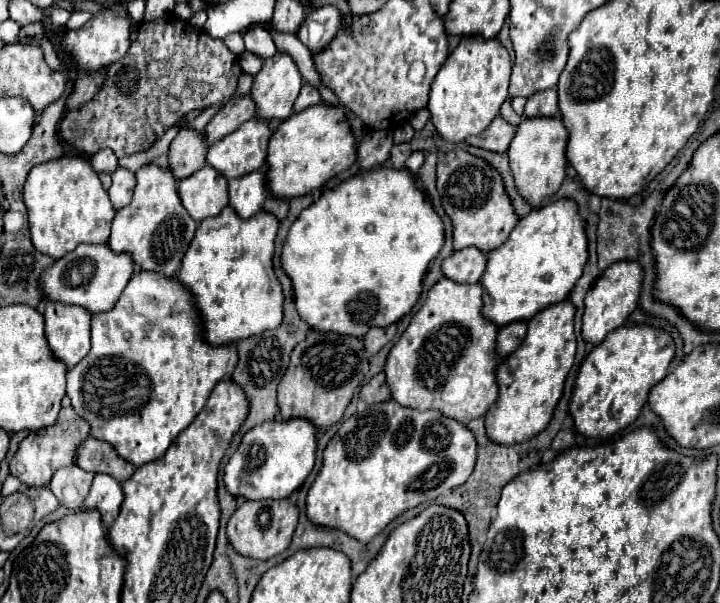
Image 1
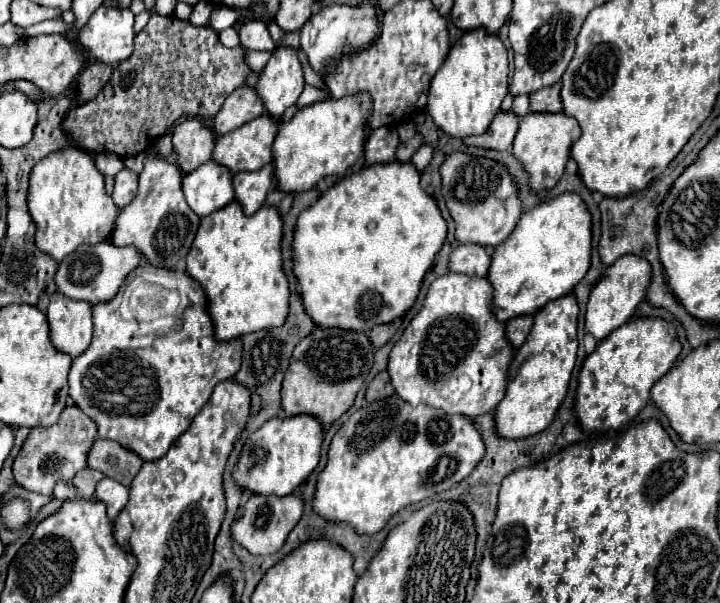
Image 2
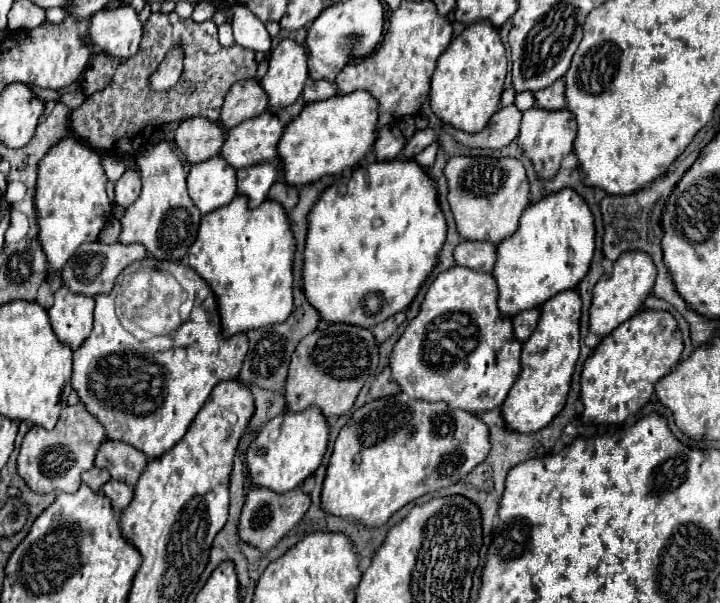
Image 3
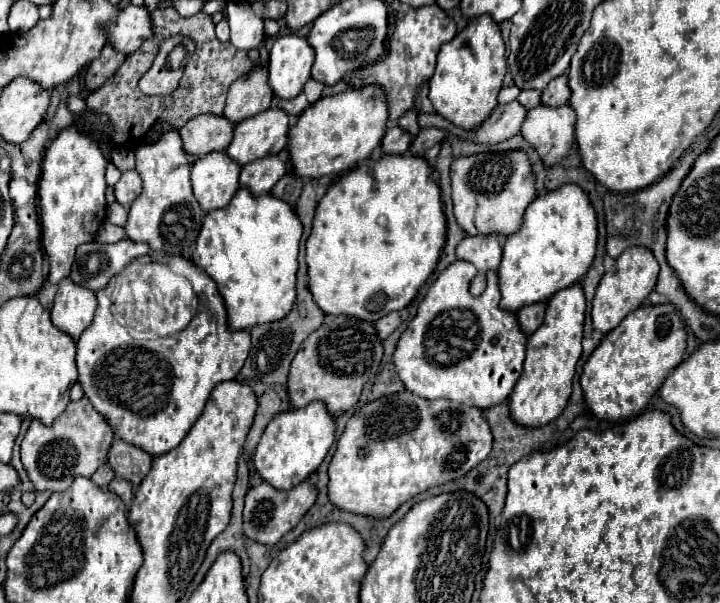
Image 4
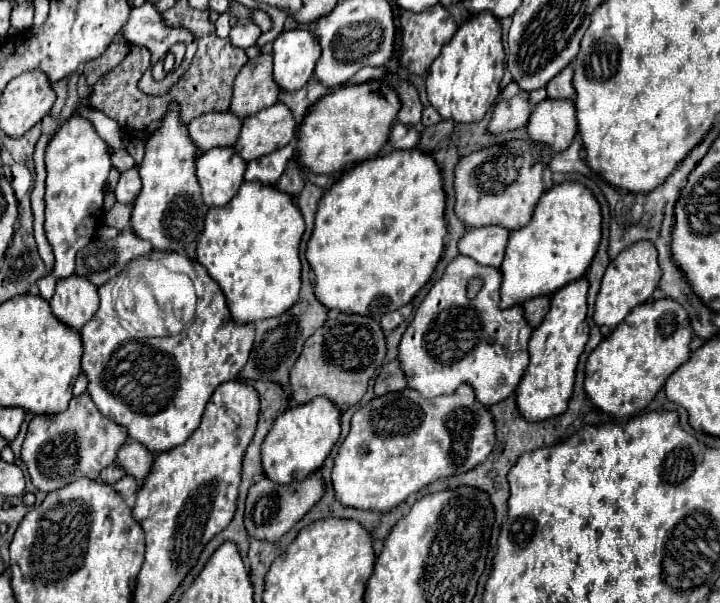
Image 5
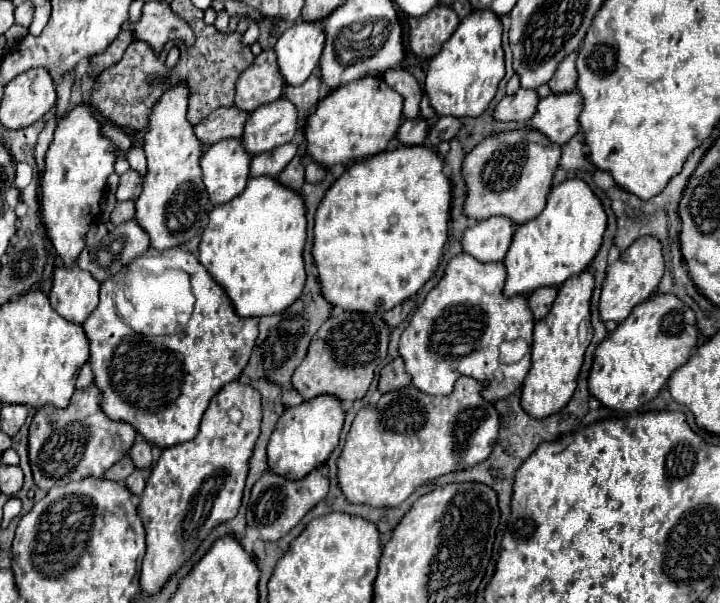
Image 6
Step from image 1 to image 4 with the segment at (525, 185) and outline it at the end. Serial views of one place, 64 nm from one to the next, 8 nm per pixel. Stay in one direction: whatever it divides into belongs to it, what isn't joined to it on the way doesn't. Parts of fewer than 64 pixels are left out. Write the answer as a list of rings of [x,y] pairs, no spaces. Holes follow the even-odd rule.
[[[570,104],[564,106],[536,106],[528,110],[528,116],[522,124],[522,136],[530,142],[542,162],[552,166],[560,162],[574,144],[574,124],[576,114]]]

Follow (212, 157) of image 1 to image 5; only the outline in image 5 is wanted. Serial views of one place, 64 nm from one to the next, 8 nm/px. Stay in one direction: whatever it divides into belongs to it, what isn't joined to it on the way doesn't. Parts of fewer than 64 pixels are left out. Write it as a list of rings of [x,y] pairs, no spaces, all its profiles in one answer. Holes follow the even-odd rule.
[[[276,102],[254,116],[244,118],[242,132],[234,148],[246,162],[250,162],[290,144],[294,138],[296,120],[292,118],[292,110],[282,102]]]

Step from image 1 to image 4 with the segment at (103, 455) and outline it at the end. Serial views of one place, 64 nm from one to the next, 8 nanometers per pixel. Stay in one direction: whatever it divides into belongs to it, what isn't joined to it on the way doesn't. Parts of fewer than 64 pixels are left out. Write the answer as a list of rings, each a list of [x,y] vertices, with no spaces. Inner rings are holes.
[[[116,440],[110,448],[108,454],[108,464],[116,472],[118,478],[124,478],[138,486],[142,478],[150,472],[152,466],[152,456],[124,440]]]

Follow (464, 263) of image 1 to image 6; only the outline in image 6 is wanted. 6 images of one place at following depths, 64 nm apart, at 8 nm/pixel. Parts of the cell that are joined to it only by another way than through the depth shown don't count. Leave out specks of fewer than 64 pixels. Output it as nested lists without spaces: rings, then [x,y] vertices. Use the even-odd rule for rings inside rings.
[[[488,218],[472,224],[464,232],[462,248],[482,262],[496,262],[506,256],[514,232],[516,222],[510,218]]]

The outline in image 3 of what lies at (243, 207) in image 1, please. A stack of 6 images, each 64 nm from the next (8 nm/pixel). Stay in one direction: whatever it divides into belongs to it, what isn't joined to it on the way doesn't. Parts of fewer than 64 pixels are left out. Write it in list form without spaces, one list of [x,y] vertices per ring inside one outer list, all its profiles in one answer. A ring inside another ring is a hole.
[[[260,162],[260,166],[248,166],[238,170],[238,192],[248,196],[252,208],[266,200],[270,186],[280,178],[280,166],[276,162]]]

